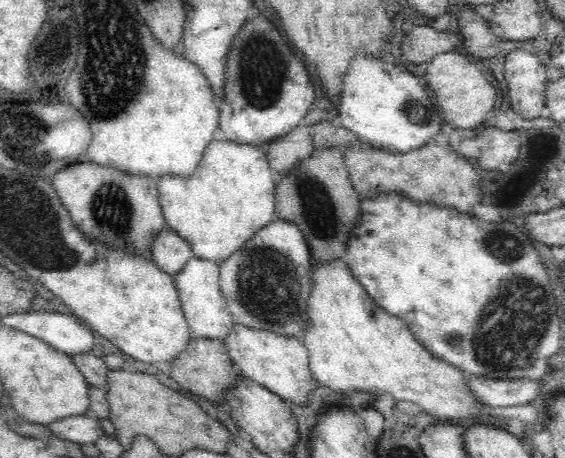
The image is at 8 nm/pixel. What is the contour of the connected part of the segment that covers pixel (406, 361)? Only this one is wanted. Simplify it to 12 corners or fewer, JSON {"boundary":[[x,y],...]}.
{"boundary":[[347,261],[312,262],[312,377],[481,420],[464,373],[380,308]]}

